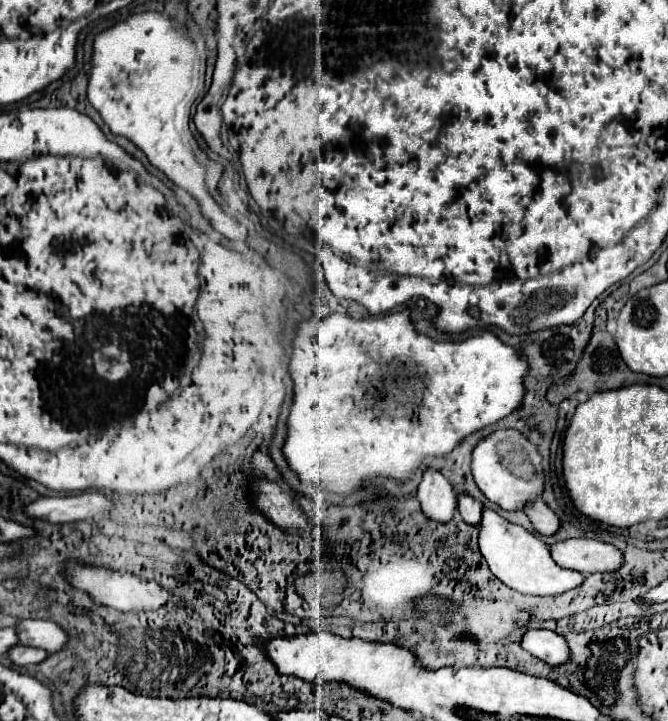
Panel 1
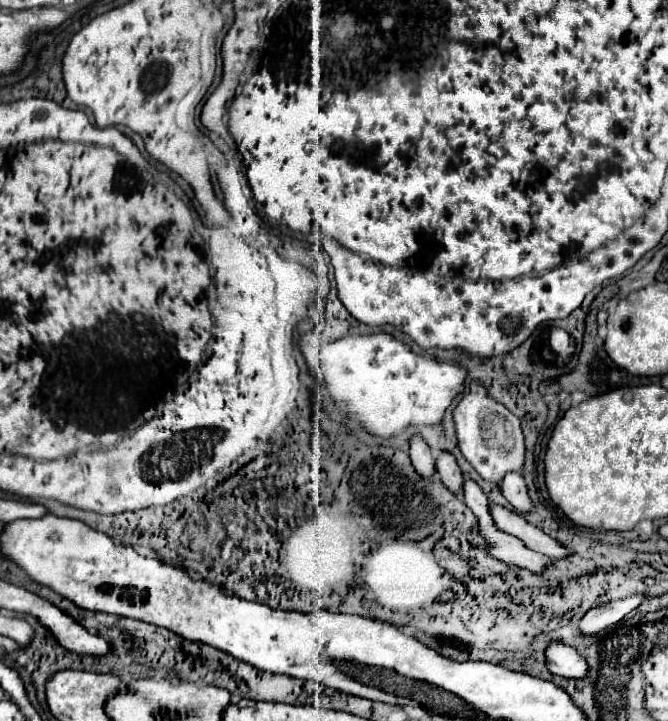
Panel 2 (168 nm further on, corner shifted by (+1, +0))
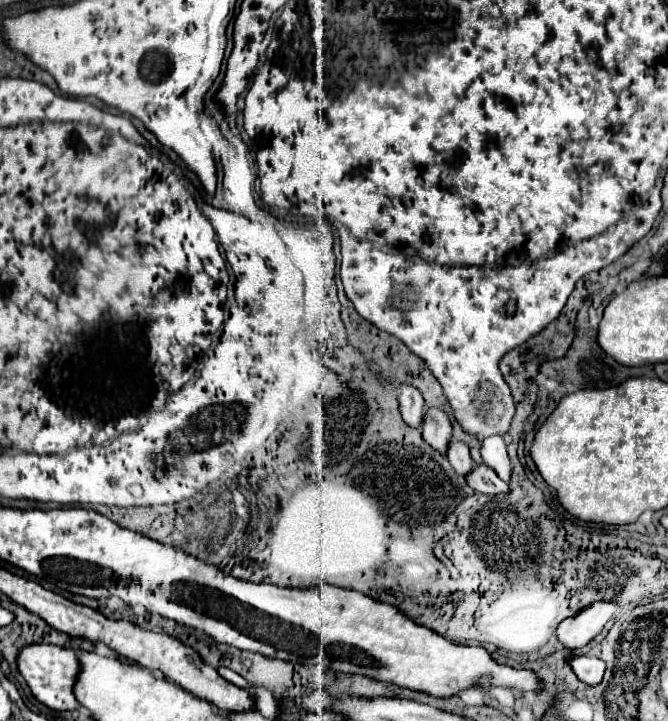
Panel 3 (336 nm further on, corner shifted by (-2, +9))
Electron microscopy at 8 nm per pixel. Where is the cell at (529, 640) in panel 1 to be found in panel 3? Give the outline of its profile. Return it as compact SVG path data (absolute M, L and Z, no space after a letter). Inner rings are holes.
M571 656L569 658L571 670L577 674L577 678L589 686L595 686L601 682L603 672L605 672L605 662L597 660L595 656Z

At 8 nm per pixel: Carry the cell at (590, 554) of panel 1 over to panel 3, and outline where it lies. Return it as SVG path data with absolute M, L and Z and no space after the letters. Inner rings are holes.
M477 466L473 476L469 476L467 484L475 490L475 492L481 492L481 494L487 494L487 496L497 496L497 494L503 494L503 492L509 492L509 484L505 484L489 466Z

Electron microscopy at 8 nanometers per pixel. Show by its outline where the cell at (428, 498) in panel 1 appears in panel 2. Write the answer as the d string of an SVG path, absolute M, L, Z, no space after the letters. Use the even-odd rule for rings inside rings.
M412 435L410 437L410 459L416 467L416 471L426 477L426 479L432 479L434 473L436 473L436 465L434 465L434 457L430 453L430 447L426 445L426 441L420 437L420 435Z

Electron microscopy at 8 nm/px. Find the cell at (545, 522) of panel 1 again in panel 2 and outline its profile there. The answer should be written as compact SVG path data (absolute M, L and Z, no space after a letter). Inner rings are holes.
M506 473L506 477L502 479L502 495L506 497L506 501L518 511L518 513L526 513L532 509L532 501L528 497L526 491L526 483L522 479L520 473Z

